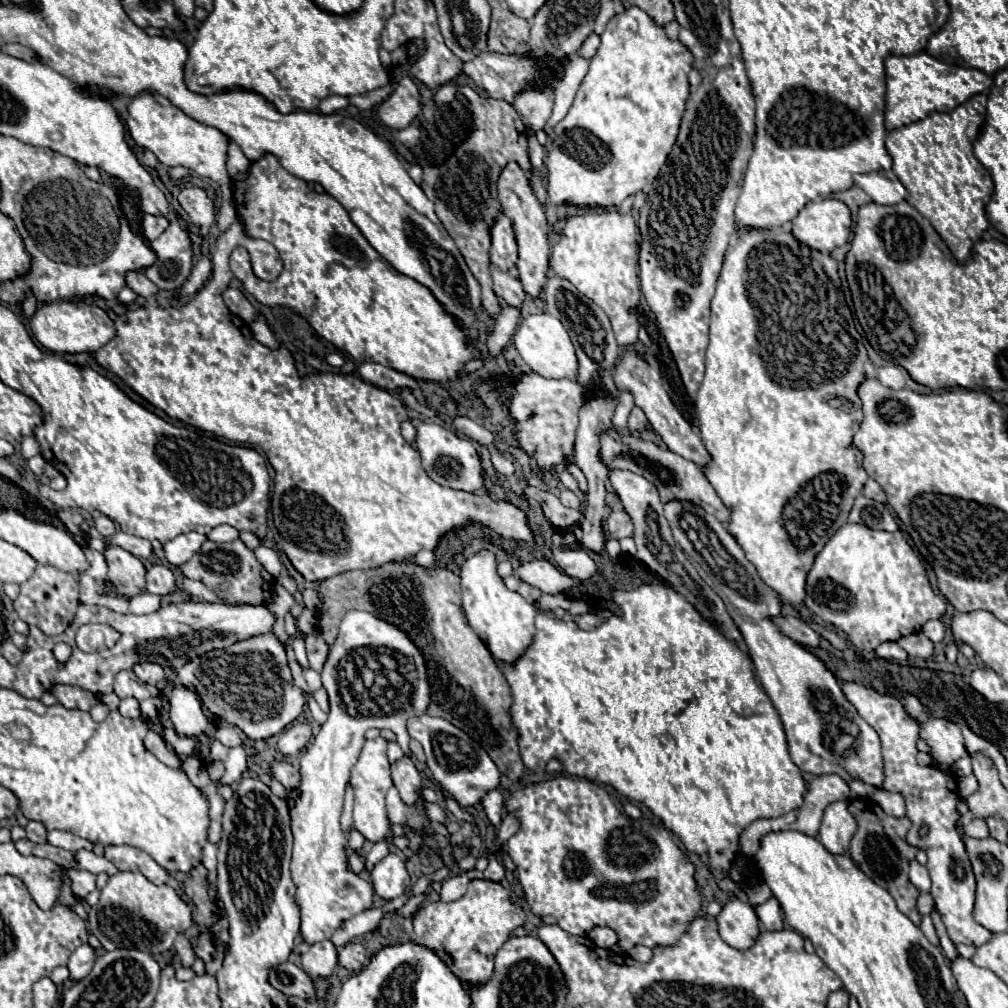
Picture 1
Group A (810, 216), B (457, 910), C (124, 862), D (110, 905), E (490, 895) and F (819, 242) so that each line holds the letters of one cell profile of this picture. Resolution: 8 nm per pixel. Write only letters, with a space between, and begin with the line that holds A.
A F
B E
C
D

